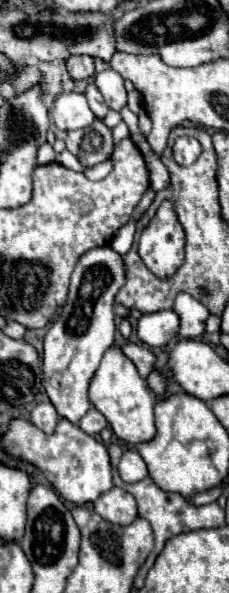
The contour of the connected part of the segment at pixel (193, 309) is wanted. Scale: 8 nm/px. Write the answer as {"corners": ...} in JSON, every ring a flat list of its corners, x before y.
{"corners":[[180,293,172,309,180,317,180,329,178,329,180,339,192,339,204,333,204,323,210,313,208,309,204,309,202,303,198,303,188,293]]}

